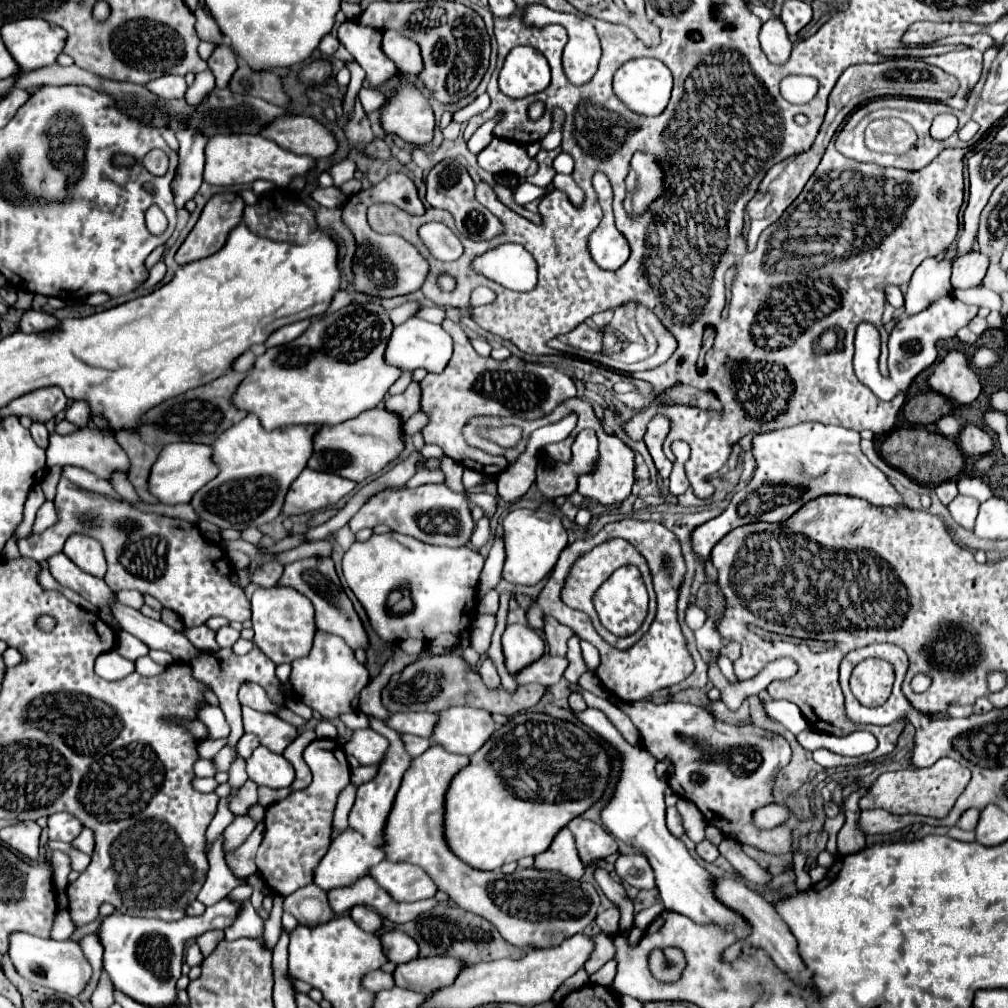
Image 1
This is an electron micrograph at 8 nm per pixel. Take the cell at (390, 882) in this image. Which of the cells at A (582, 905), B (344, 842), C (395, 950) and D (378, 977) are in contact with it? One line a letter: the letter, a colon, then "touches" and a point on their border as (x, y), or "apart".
A: touches (415, 865)
B: touches (374, 864)
C: apart
D: apart

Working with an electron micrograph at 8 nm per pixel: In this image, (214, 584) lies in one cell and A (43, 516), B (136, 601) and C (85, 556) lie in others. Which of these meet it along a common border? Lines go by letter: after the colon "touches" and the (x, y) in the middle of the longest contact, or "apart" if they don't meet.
A: touches (53, 524)
B: touches (131, 589)
C: touches (92, 538)

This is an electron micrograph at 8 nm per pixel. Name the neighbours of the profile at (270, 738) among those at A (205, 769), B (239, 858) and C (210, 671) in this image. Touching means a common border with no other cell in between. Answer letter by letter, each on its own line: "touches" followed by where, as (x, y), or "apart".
A: apart
B: apart
C: touches (242, 718)

